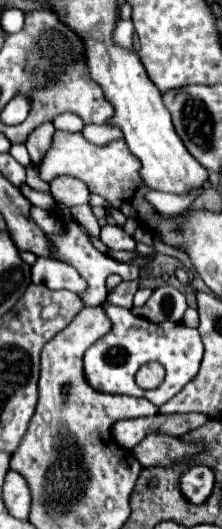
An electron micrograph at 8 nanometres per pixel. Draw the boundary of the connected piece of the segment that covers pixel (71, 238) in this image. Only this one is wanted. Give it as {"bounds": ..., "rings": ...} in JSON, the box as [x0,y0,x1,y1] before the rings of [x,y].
{"bounds":[49,222,139,306],"rings":[[[67,222],[65,230],[63,230],[63,236],[49,236],[49,242],[53,244],[53,252],[57,252],[57,260],[77,268],[81,278],[87,282],[87,290],[83,294],[79,294],[79,298],[83,300],[85,306],[99,306],[105,300],[105,280],[107,280],[109,274],[121,274],[121,278],[125,278],[125,280],[137,280],[137,276],[139,276],[139,268],[137,266],[125,264],[125,262],[117,262],[111,256],[99,252],[91,244],[89,232],[79,222]]]}

